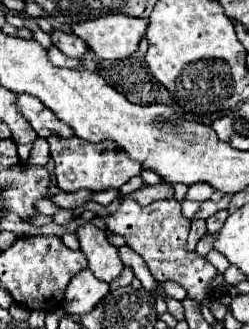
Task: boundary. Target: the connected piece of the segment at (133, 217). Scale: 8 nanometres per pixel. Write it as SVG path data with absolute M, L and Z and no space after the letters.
M124 198L118 212L114 212L110 216L106 226L114 234L126 236L126 244L144 258L152 276L158 282L166 282L166 280L178 282L186 290L188 298L198 304L202 304L208 298L208 294L212 294L210 284L218 276L218 272L204 256L188 250L190 220L182 216L182 208L180 208L178 200L174 200L174 198L156 200L150 206L138 206L132 198Z

